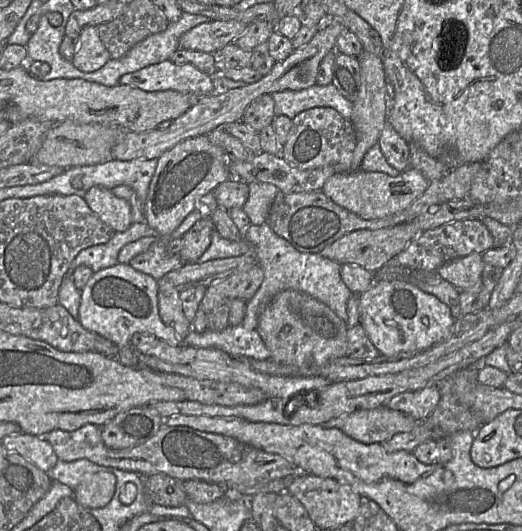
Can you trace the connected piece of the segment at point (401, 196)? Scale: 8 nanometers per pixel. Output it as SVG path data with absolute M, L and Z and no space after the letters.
M408 167L399 175L390 176L383 172L340 172L328 178L321 191L337 205L364 219L379 219L407 208L420 197L429 181L416 169Z

